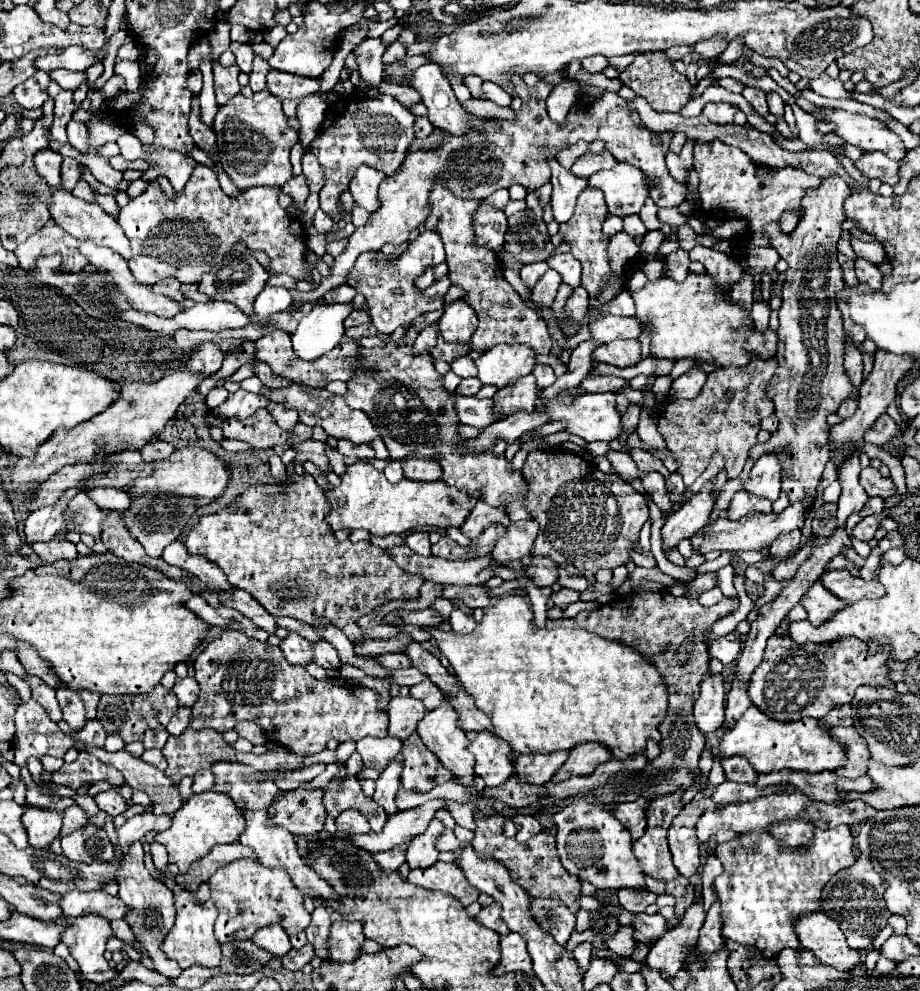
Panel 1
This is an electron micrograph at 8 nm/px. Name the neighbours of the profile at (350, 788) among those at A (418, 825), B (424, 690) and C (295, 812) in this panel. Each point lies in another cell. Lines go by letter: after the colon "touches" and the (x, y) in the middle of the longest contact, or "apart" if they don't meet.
A: touches (382, 827)
B: apart
C: touches (322, 802)

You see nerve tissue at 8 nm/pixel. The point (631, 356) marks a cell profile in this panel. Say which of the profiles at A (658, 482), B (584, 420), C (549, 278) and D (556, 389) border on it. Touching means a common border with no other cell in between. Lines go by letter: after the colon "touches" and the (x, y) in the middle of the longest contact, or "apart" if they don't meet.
A: apart
B: apart
C: apart
D: touches (592, 355)

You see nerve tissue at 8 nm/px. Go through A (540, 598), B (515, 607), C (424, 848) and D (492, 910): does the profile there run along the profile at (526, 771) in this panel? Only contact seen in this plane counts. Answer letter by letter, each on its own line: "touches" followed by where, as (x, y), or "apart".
A: apart
B: touches (544, 752)
C: apart
D: apart

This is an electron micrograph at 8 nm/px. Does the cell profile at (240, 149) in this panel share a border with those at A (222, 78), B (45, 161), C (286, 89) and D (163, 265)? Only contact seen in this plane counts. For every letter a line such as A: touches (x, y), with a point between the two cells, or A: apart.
A: touches (229, 98)
B: apart
C: touches (276, 96)
D: touches (261, 186)

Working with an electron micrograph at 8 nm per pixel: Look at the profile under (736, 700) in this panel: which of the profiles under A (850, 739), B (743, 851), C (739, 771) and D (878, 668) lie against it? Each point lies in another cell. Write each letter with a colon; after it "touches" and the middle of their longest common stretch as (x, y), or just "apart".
A: apart
B: apart
C: apart
D: touches (747, 693)

